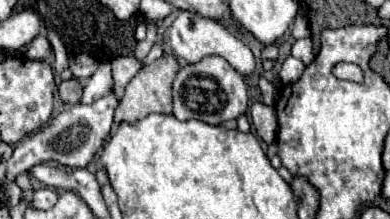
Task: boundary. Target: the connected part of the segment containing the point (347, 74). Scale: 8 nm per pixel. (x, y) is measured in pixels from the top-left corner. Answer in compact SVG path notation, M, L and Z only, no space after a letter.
M339 62L339 64L335 64L333 74L335 74L337 78L341 78L341 80L351 80L351 82L361 82L361 80L363 80L363 70L361 70L357 64Z

